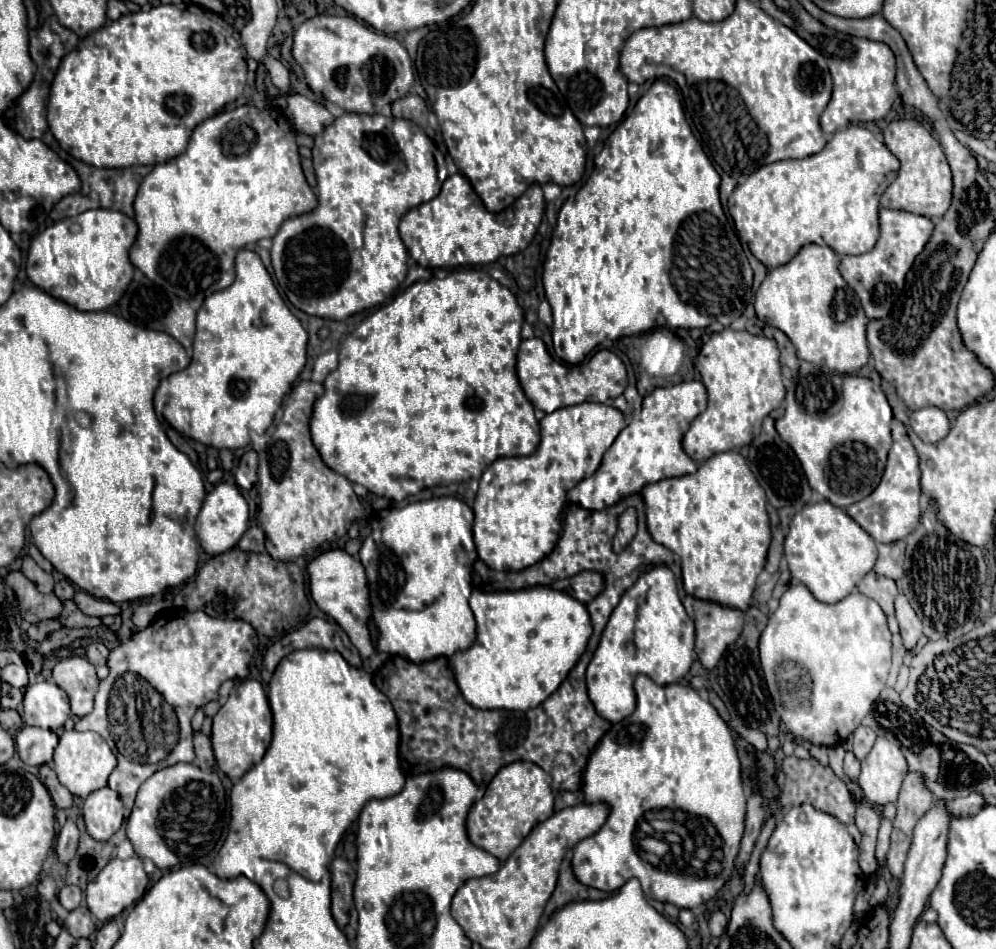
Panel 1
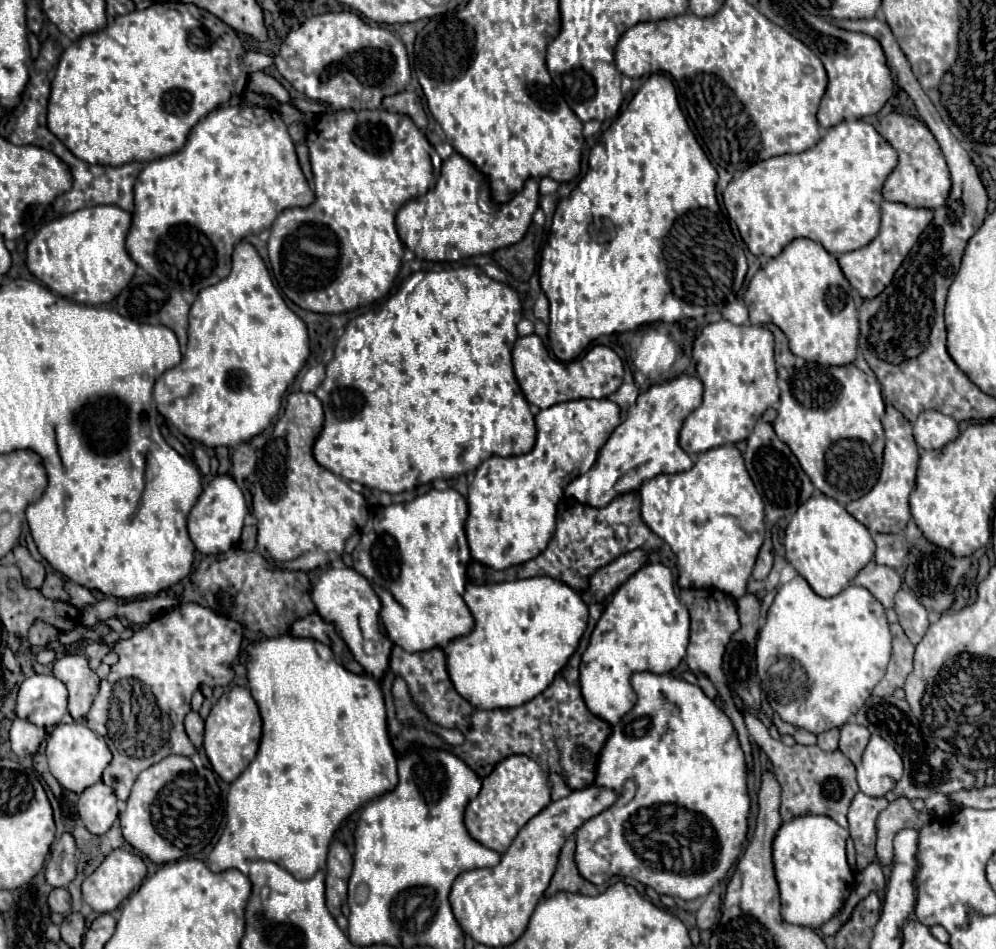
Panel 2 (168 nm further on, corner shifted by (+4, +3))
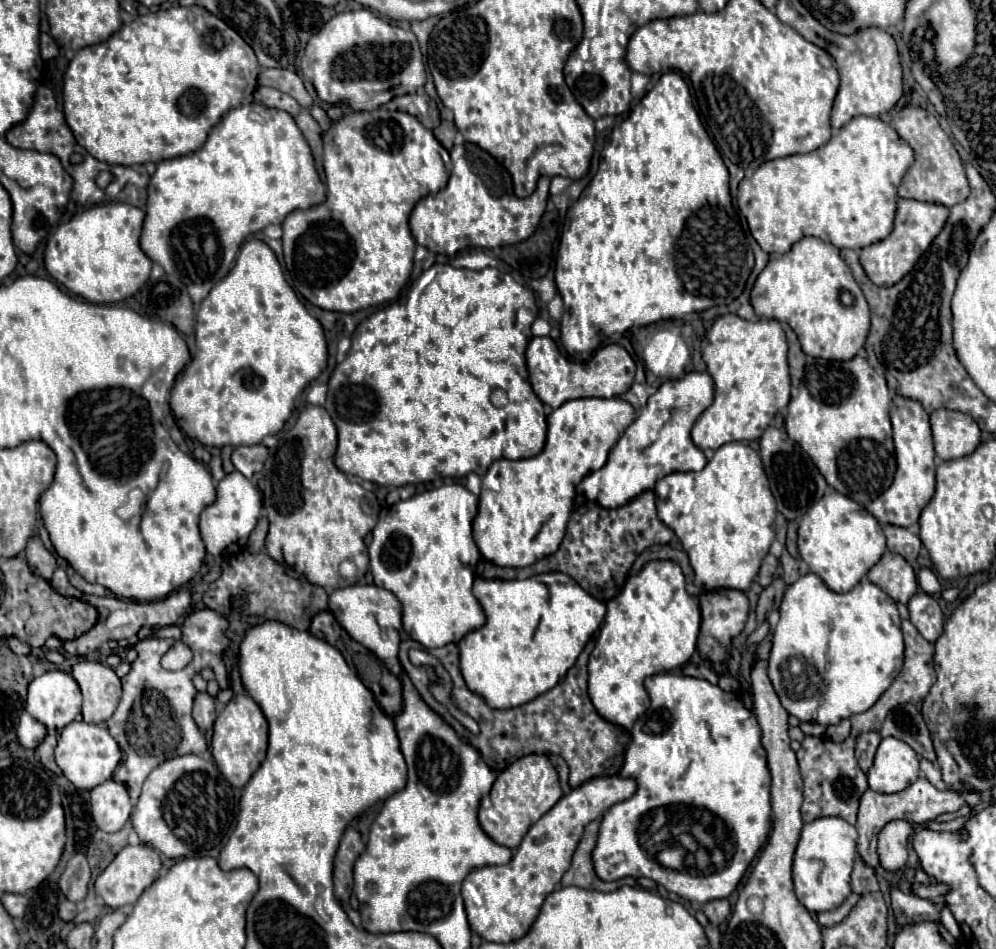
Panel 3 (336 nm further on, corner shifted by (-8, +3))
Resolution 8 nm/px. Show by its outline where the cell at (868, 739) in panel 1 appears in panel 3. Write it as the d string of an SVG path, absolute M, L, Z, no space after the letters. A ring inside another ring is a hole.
M862 732L856 736L856 760L864 772L872 766L880 740L878 732Z

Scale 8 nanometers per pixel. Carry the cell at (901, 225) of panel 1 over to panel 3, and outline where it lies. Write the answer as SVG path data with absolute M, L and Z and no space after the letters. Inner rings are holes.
M898 198L898 210L896 210L892 234L888 238L860 250L860 264L866 270L868 278L878 286L894 286L898 280L902 280L914 268L914 264L922 256L922 252L926 252L926 248L930 246L934 236L938 236L948 214L950 214L950 210L942 204Z

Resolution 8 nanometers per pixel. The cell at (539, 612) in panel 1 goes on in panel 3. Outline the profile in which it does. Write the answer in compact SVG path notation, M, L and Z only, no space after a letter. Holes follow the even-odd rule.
M562 572L550 574L556 574L556 578L536 576L525 580L487 580L476 577L474 580L473 594L484 608L486 624L458 642L460 670L466 686L482 696L490 708L502 710L522 706L554 688L568 668L574 666L576 658L606 616L606 604L584 592L574 578ZM537 578L548 588L548 600L542 606L540 620L536 612Z

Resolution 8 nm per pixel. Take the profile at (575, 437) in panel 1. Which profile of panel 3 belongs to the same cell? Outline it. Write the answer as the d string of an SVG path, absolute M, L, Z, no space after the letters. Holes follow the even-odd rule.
M578 398L562 404L548 416L548 440L544 450L538 456L524 460L496 460L482 478L482 492L478 514L472 522L474 540L481 556L508 568L524 568L538 562L544 556L550 556L558 550L562 536L566 532L569 518L573 512L573 498L578 482L606 464L610 448L618 442L622 432L634 422L634 408L622 398ZM538 526L536 536L532 536L532 528Z

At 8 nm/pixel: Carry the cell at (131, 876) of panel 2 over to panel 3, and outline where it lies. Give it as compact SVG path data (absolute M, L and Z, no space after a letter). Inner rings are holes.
M140 844L140 846L126 846L118 852L118 856L110 862L110 866L96 878L94 888L96 894L104 900L110 908L120 908L124 904L134 904L140 894L158 878L160 872L160 856L156 850Z

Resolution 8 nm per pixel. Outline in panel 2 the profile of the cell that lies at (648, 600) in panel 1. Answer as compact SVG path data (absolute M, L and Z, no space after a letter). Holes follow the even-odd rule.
M660 562L642 566L608 600L582 654L580 690L588 710L612 726L618 724L636 704L636 694L630 686L632 674L644 670L666 674L674 670L686 654L688 630L690 616L674 594L670 568Z

